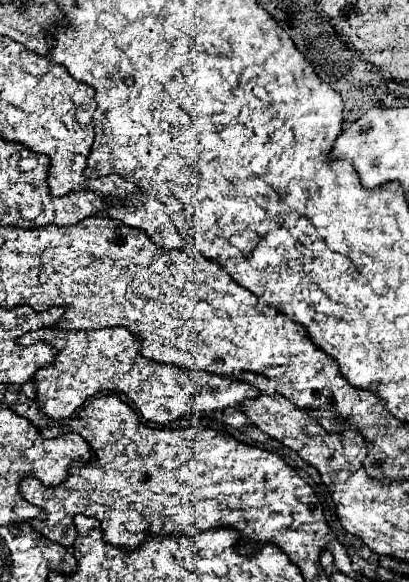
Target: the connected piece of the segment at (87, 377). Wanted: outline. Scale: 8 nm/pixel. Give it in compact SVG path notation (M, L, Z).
M125 327L95 331L55 331L39 329L19 337L21 345L37 341L57 349L51 365L33 375L35 401L43 415L51 419L69 419L87 399L99 391L125 393L149 423L167 423L189 411L217 411L237 407L243 399L257 397L257 387L243 381L231 381L205 371L189 371L185 367L149 361L139 353L139 339Z

